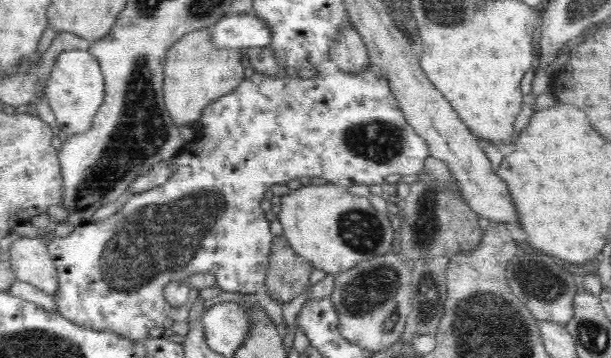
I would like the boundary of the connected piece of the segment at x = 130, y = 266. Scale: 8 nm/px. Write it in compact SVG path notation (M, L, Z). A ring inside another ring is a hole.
M371 63L357 72L338 73L328 75L318 73L316 79L298 79L298 77L270 76L263 73L254 73L247 77L229 95L221 96L218 100L208 103L204 111L200 113L200 119L193 123L193 129L198 134L195 148L186 159L184 155L175 156L171 176L160 186L149 188L148 191L137 192L132 195L117 213L100 220L88 222L75 228L67 237L56 237L49 241L47 248L59 277L59 290L53 294L56 304L56 312L72 323L78 323L80 327L95 328L96 331L114 331L116 335L127 336L132 340L148 339L148 331L154 327L160 327L168 319L171 306L164 297L164 289L172 281L184 281L191 275L199 273L212 273L216 276L217 286L222 291L241 291L241 293L254 293L262 291L266 273L270 269L270 251L274 236L271 234L270 222L264 217L264 212L259 209L259 204L264 199L264 193L270 190L272 185L286 184L292 179L300 180L300 177L309 175L323 177L327 183L336 184L346 189L352 185L382 185L388 175L414 175L423 167L425 159L429 156L429 147L426 141L415 132L415 129L407 122L403 111L398 107L392 94L388 81L380 75L377 68Z

